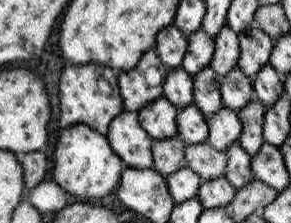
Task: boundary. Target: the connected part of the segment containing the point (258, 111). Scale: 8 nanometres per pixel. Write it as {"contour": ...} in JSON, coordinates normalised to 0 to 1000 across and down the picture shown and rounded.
{"contour":[[[866,439],[863,457],[811,502],[832,565],[814,637],[859,704],[880,695],[911,632],[897,587],[911,489],[883,444]]]}

